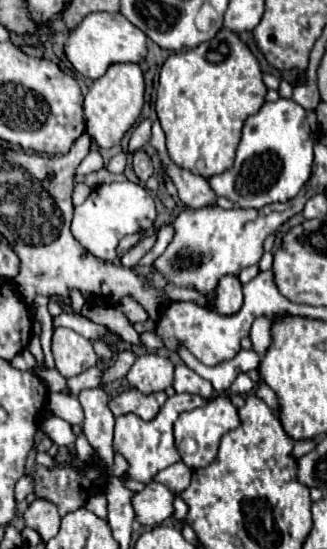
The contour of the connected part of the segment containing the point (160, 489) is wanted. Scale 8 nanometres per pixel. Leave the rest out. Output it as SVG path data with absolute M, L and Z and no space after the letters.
M158 482L146 484L146 488L134 496L136 522L142 526L156 526L170 518L174 514L174 498L176 494L168 486Z

